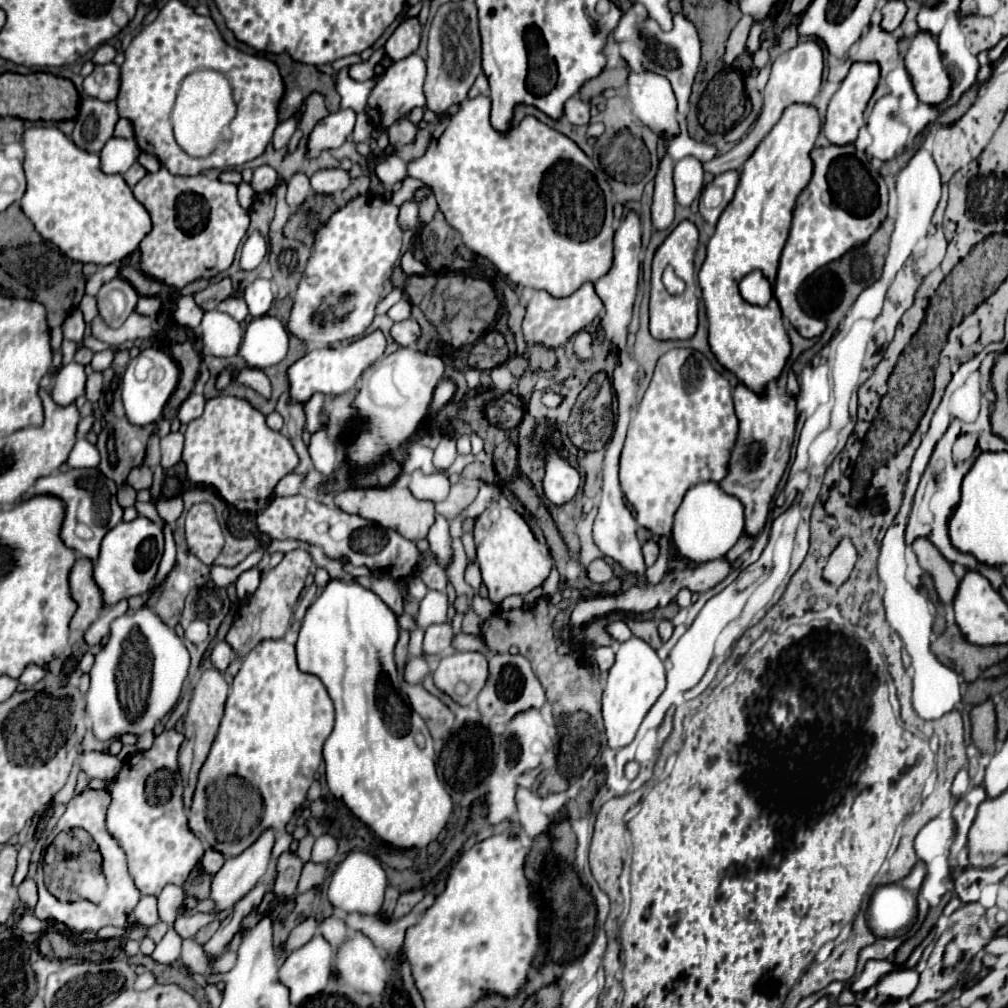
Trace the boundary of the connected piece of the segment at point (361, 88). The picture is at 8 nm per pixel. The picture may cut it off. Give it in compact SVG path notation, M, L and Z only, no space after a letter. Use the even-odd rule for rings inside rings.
M377 64L373 78L369 78L365 82L357 82L349 76L349 66L341 68L337 72L337 80L335 80L337 92L341 96L341 108L351 108L355 112L363 112L367 108L369 92L375 88L375 84L379 82L379 78L383 74L385 74L385 68L381 64Z

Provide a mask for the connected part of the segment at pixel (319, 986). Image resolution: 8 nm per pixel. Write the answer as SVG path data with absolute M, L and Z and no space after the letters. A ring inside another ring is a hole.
M317 934L287 956L279 968L279 980L291 990L293 1004L301 1004L325 990L331 974L331 950L331 944Z

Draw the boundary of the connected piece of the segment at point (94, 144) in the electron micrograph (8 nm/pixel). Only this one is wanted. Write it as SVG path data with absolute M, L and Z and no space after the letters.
M83 96L73 128L73 142L87 152L101 152L105 142L113 136L113 128L119 120L115 102L103 102L91 96Z

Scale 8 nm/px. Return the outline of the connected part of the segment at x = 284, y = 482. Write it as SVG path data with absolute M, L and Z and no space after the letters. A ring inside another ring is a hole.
M287 474L287 476L283 476L277 482L277 486L273 490L273 496L293 496L293 494L299 492L301 482L303 482L303 476L299 476L299 474Z

